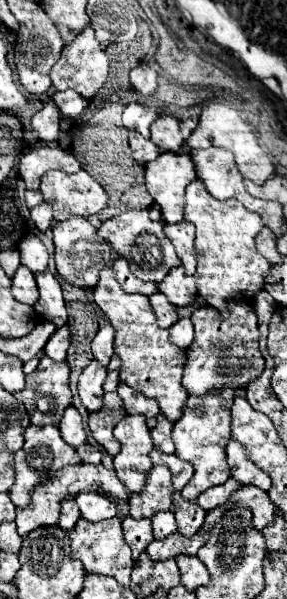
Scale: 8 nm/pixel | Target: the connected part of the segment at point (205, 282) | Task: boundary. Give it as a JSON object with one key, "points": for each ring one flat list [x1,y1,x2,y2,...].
{"points":[[199,178,187,184,187,194,185,194,185,220,191,222,197,228,197,240,195,240,195,250,197,250,197,272,195,276,199,278,199,296,213,308,219,310,221,316,229,316,229,302,239,300,239,304,251,304,253,296,259,294,265,288,265,278,271,268,271,264,257,252,255,248,255,236,263,230,263,220,259,214,249,212,239,200,229,198,229,200,215,200,203,186]]}

